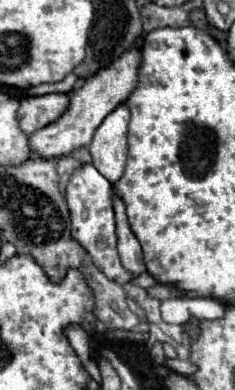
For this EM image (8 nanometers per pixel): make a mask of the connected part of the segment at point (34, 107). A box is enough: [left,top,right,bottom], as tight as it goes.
[19,95,69,135]

